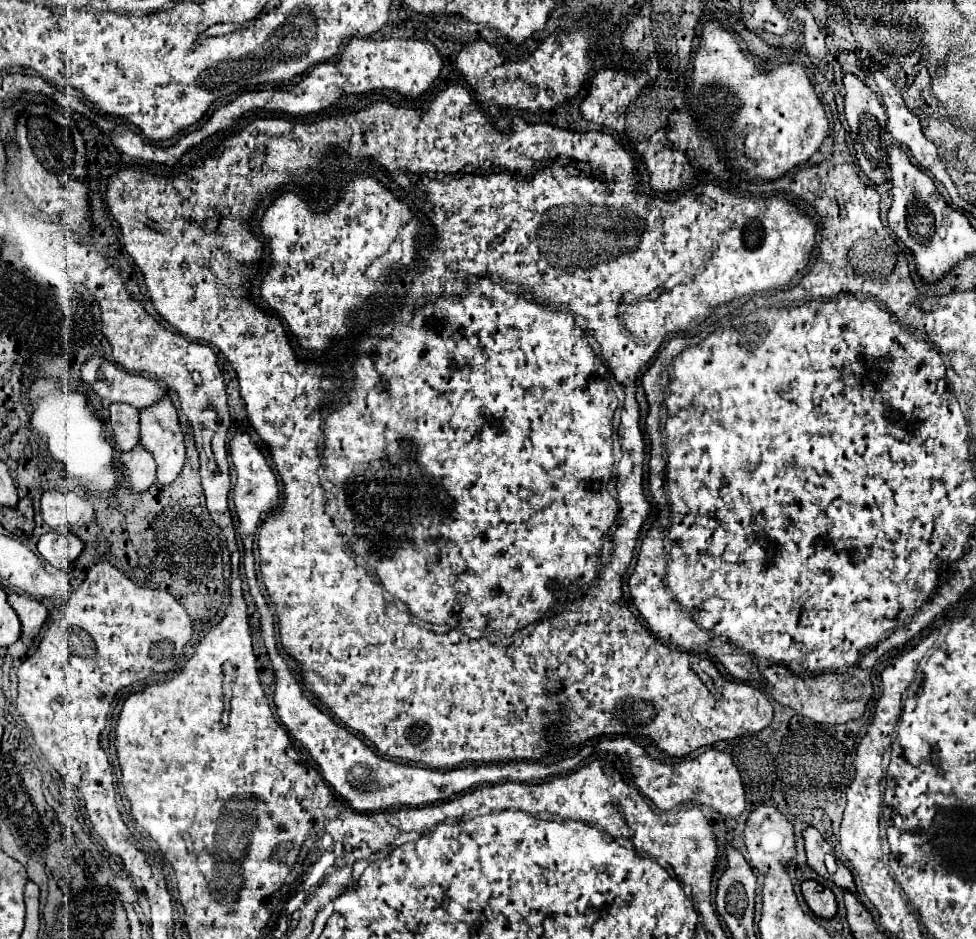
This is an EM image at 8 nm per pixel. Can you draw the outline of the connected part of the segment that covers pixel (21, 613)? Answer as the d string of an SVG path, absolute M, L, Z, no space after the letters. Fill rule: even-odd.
M26 595L18 597L18 599L12 603L12 607L14 607L14 611L18 613L20 623L22 623L22 637L20 637L20 641L22 641L24 645L32 645L34 639L38 637L38 633L40 633L44 621L48 619L46 607L44 607L40 601L36 601L36 599L32 599L32 597L26 597Z

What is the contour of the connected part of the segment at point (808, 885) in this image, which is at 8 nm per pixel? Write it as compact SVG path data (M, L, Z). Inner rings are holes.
M804 881L802 883L802 893L804 899L808 903L808 907L812 909L812 913L820 919L832 919L836 913L836 897L834 893L818 883L818 881Z

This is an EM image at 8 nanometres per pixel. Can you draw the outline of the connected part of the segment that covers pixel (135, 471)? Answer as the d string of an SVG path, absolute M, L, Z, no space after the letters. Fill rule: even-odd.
M140 445L134 451L120 455L120 463L130 479L130 493L142 493L156 481L156 463Z

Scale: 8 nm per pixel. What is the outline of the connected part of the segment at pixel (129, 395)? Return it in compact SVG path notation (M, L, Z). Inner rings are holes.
M90 357L82 367L82 379L108 403L128 403L136 409L150 407L164 399L166 391L144 375L120 371L114 363L104 357Z

